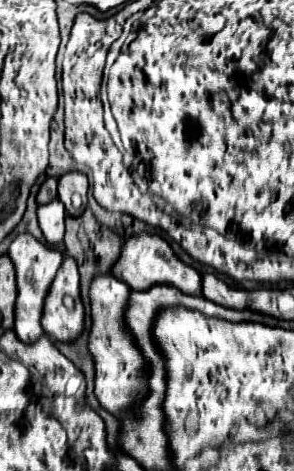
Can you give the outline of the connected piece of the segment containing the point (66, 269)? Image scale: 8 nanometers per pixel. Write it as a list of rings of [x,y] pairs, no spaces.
[[[66,257],[48,291],[42,327],[56,341],[74,341],[84,331],[84,317],[78,263],[72,257]]]

